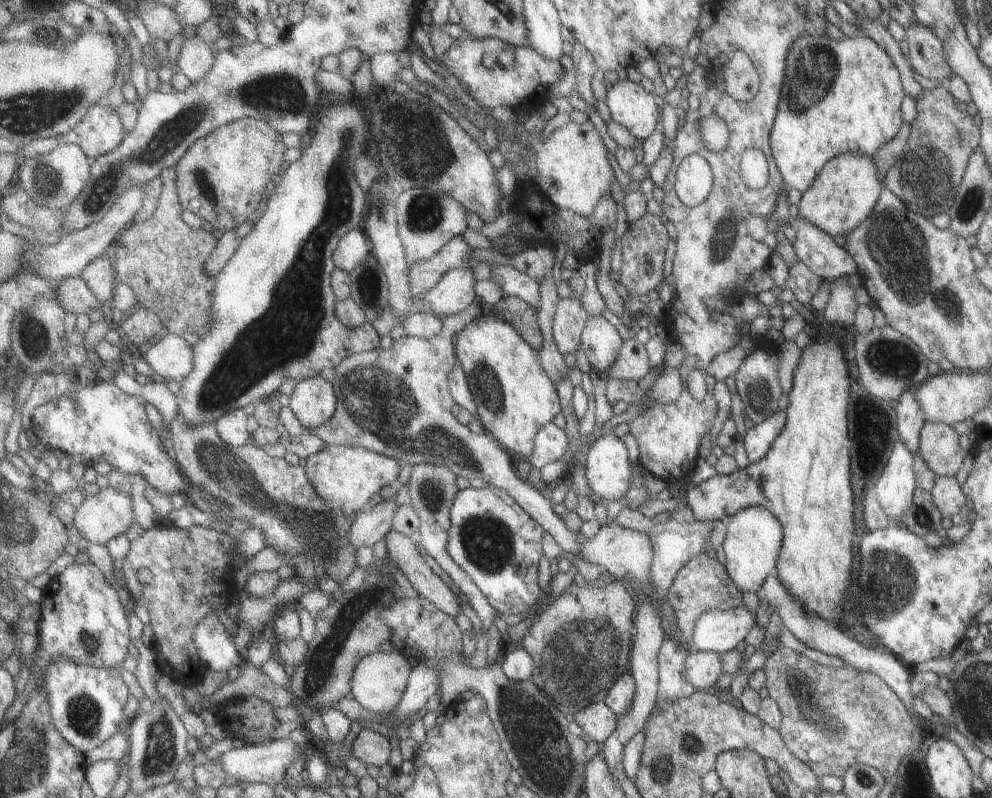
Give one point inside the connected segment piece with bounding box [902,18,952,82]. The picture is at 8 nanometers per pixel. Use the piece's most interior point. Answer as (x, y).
(925, 55)

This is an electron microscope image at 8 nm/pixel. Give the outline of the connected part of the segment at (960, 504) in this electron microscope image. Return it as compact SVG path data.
M954 476L936 478L928 493L943 517L951 517L964 511L965 496Z

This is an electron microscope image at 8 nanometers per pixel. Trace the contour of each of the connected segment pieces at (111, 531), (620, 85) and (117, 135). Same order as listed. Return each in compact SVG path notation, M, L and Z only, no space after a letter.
M119 487L99 488L93 496L81 499L74 526L88 543L105 544L124 535L135 520L131 494Z
M624 79L614 84L608 89L605 102L613 122L625 126L643 142L655 132L662 120L657 98L639 82Z
M107 102L92 108L69 133L57 137L57 144L77 144L92 160L112 152L125 141L127 130L117 109Z

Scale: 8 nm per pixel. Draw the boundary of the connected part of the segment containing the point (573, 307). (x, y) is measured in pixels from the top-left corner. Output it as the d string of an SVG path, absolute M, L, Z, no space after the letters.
M579 299L559 300L553 318L553 338L562 354L574 353L582 348L582 333L589 318Z

